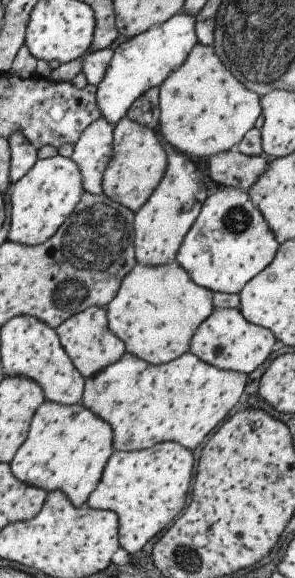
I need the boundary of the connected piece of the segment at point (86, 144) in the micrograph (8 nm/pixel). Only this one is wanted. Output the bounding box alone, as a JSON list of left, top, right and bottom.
[70,117,114,194]

